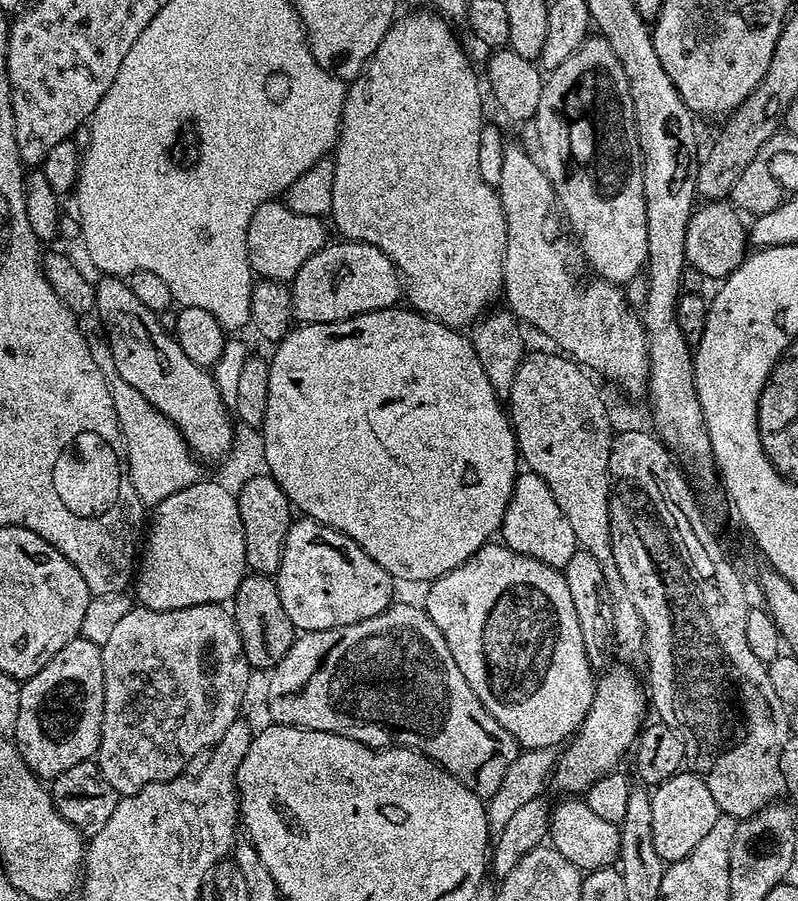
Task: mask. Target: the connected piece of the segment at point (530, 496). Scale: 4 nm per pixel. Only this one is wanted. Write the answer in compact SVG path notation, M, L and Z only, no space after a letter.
M529 470L521 471L516 477L498 536L510 550L561 570L566 562L570 562L570 554L578 551L574 530L566 520L566 514L554 500L550 487L538 474Z

